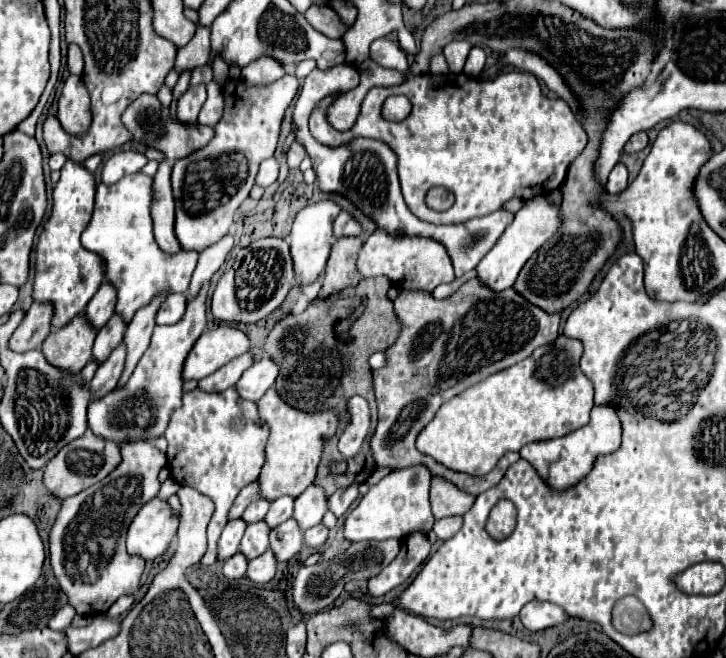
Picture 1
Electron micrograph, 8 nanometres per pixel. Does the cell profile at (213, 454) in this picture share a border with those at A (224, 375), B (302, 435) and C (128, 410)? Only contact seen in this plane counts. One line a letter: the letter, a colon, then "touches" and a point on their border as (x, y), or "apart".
A: touches (215, 392)
B: touches (267, 439)
C: touches (174, 413)

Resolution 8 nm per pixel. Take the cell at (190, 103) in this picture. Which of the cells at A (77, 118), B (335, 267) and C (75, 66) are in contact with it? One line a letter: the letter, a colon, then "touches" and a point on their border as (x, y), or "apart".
A: apart
B: apart
C: apart

